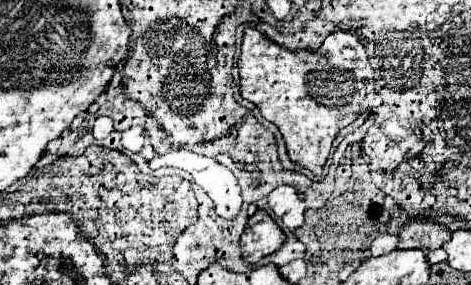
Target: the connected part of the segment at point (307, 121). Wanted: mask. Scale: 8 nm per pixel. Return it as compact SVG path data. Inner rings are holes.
M248 27L242 37L238 69L240 95L252 101L262 117L280 129L290 159L314 175L322 175L338 131L350 125L360 113L380 105L380 97L374 91L374 69L368 63L362 43L358 43L358 57L354 59L344 55L330 57L322 51L288 51Z

